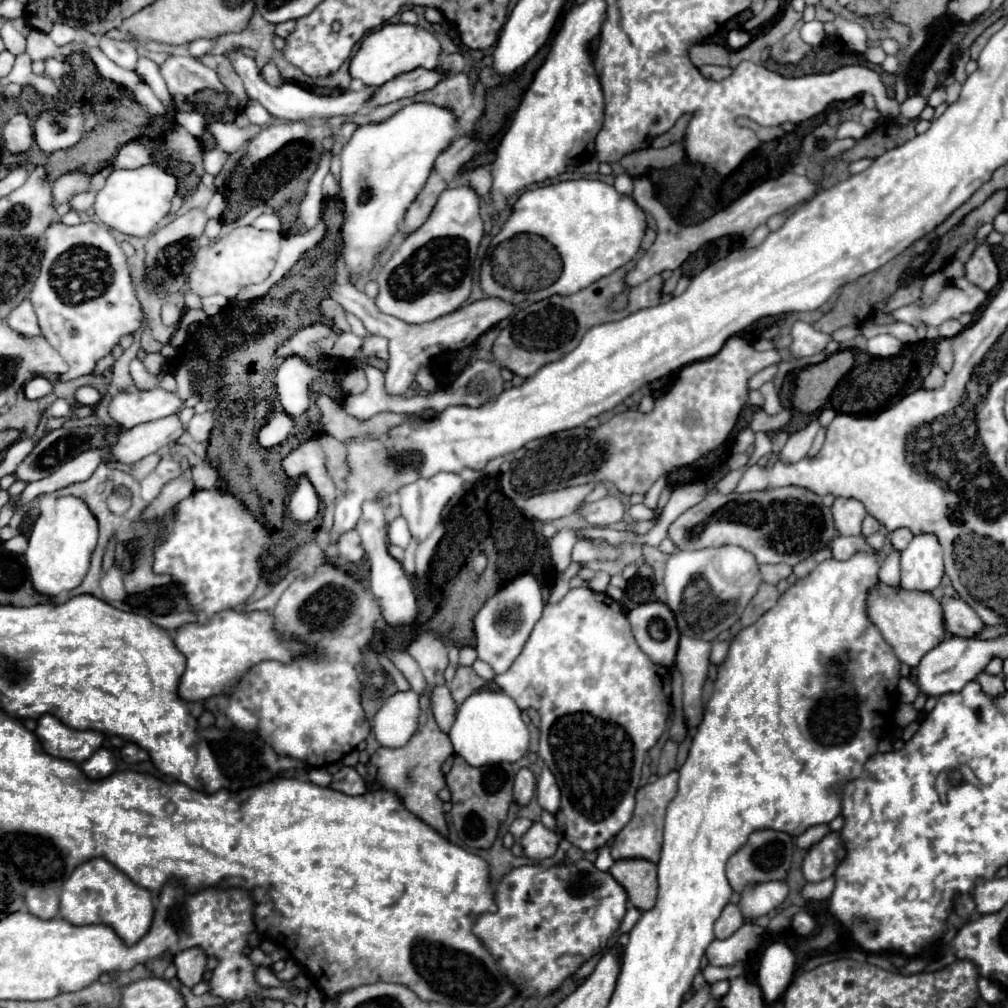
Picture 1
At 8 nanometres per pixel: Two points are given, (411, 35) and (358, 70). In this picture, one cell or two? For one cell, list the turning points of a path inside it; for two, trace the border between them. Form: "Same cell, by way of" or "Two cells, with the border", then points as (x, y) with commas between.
Same cell, by way of (386, 54)

